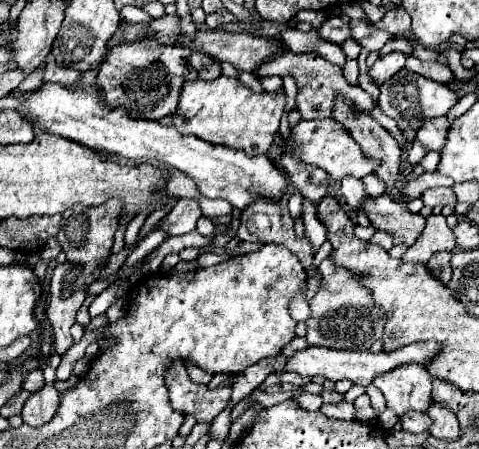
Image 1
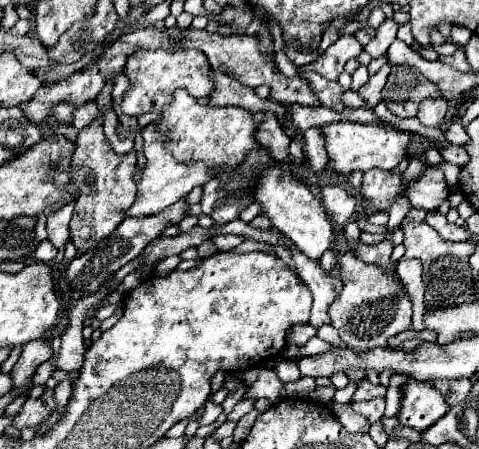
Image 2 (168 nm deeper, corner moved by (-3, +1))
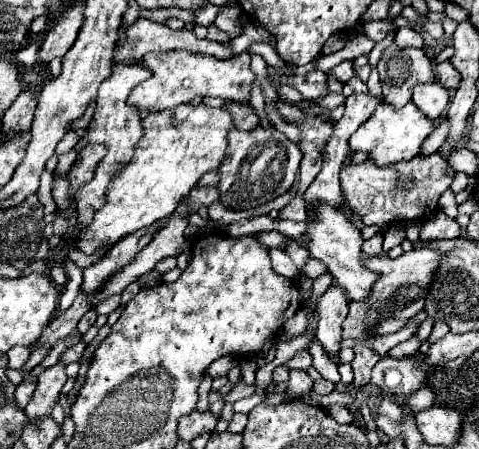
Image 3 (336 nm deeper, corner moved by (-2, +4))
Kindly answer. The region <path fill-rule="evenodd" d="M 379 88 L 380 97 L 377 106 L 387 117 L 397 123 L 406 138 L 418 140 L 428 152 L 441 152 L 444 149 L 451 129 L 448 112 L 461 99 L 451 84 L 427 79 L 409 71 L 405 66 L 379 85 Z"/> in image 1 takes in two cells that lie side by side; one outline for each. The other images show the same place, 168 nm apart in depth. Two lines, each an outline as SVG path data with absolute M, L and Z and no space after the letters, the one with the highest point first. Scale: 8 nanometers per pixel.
M403 67L398 73L385 80L379 85L380 97L377 106L383 113L397 123L398 128L406 138L414 140L415 135L426 118L437 118L447 116L448 112L461 97L449 83L440 83L417 75L408 68Z
M448 116L426 118L425 121L422 121L422 126L418 129L415 139L426 151L441 152L448 142L450 129L451 122L449 122Z

